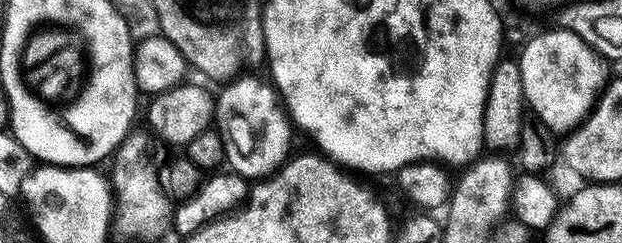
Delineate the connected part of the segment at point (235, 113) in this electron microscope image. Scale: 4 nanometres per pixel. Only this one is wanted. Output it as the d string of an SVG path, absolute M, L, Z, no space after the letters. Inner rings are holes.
M255 77L232 80L224 86L227 88L223 92L218 92L214 126L223 138L226 166L248 181L262 181L275 174L292 154L293 124L274 86L270 82L262 83L259 79L251 78Z

